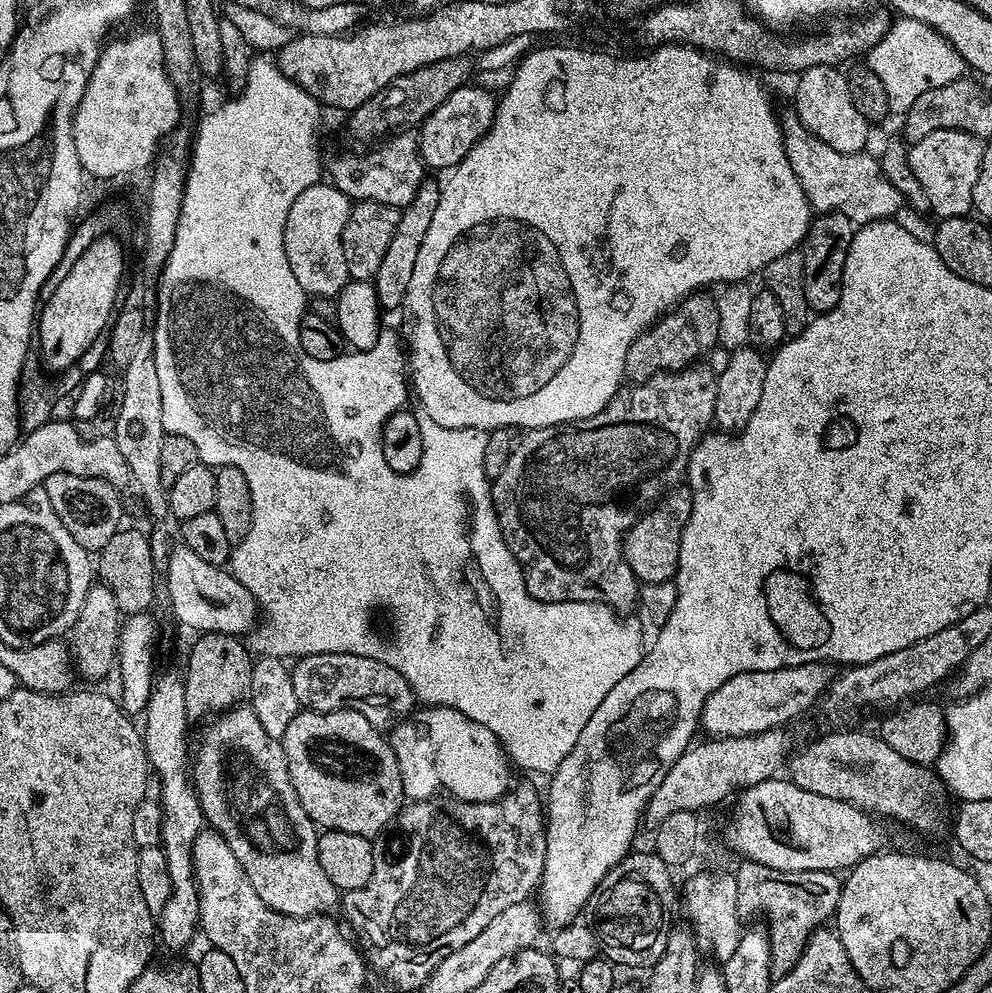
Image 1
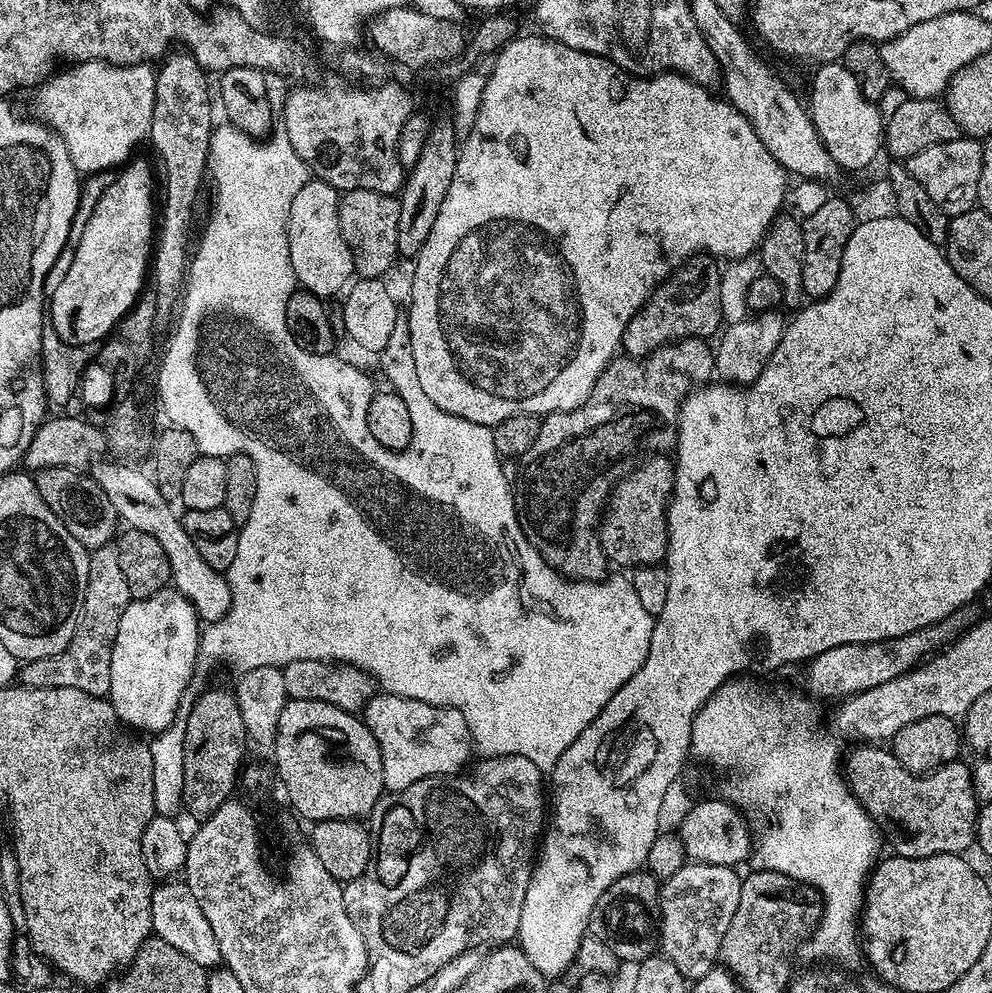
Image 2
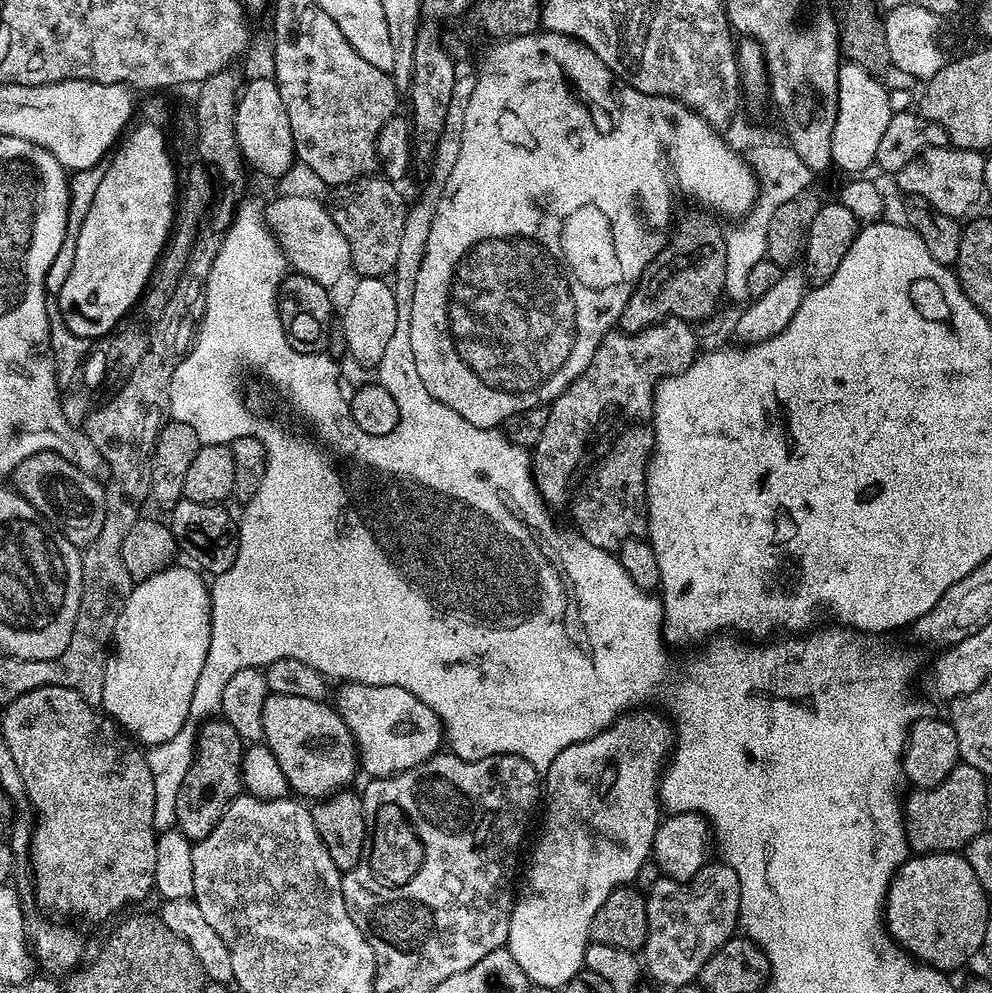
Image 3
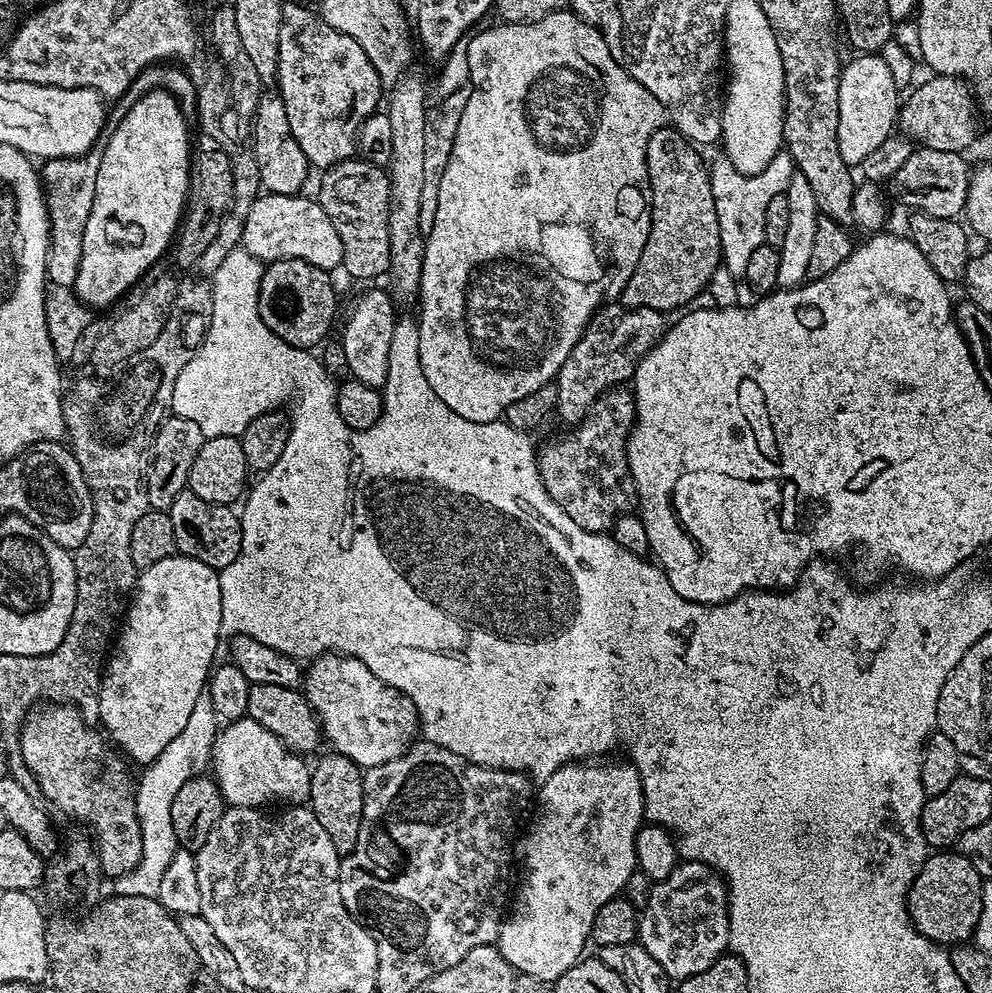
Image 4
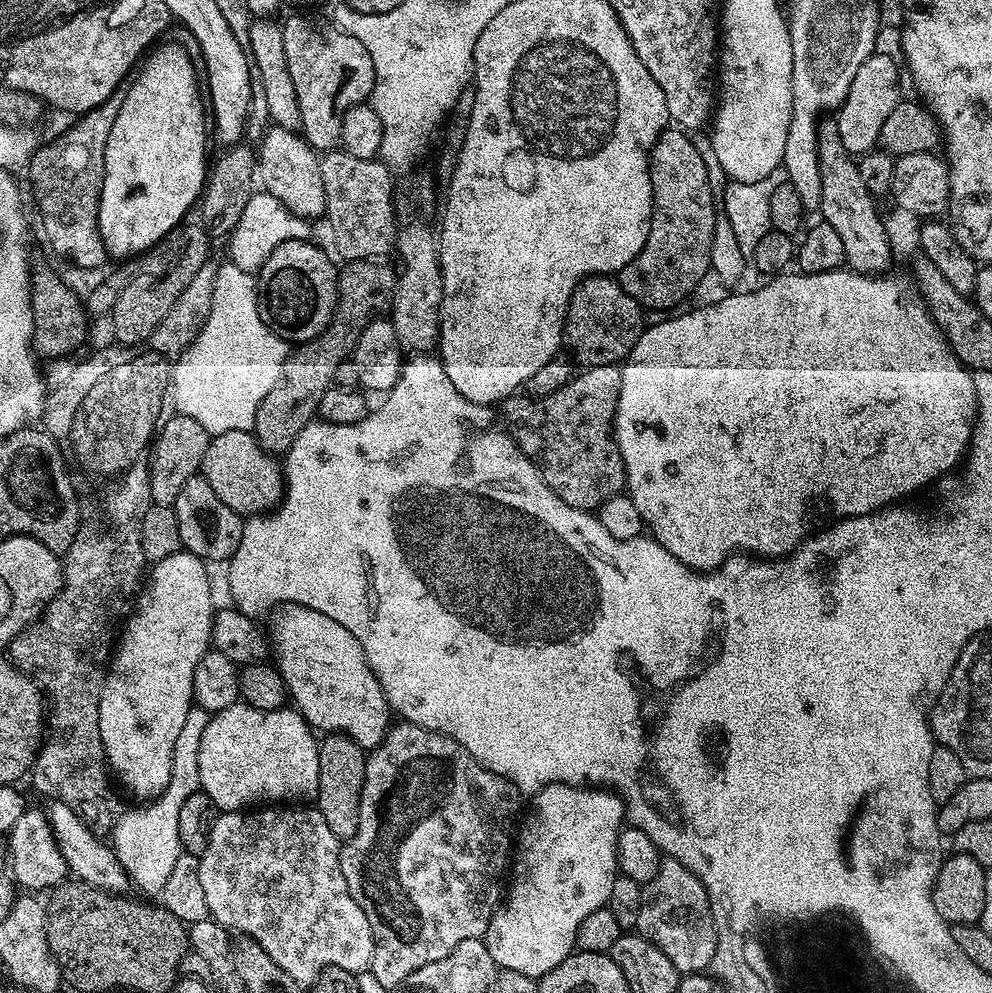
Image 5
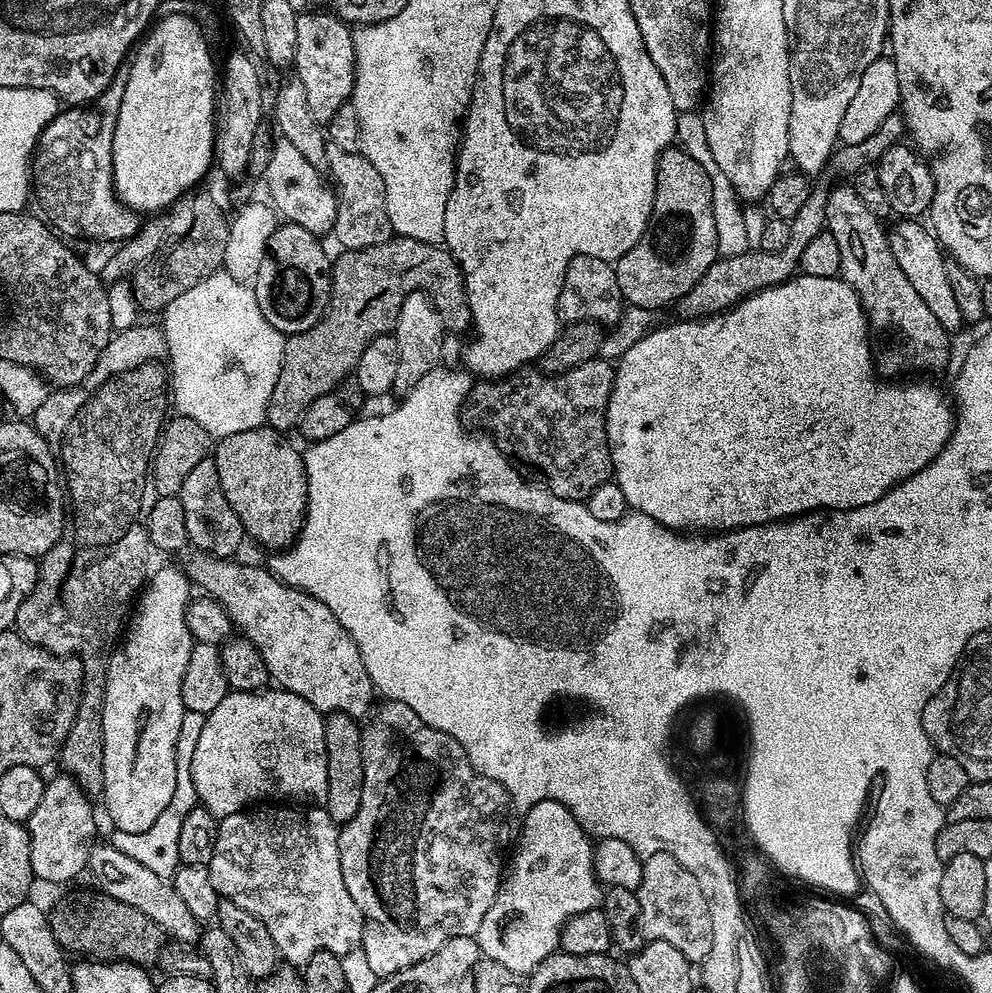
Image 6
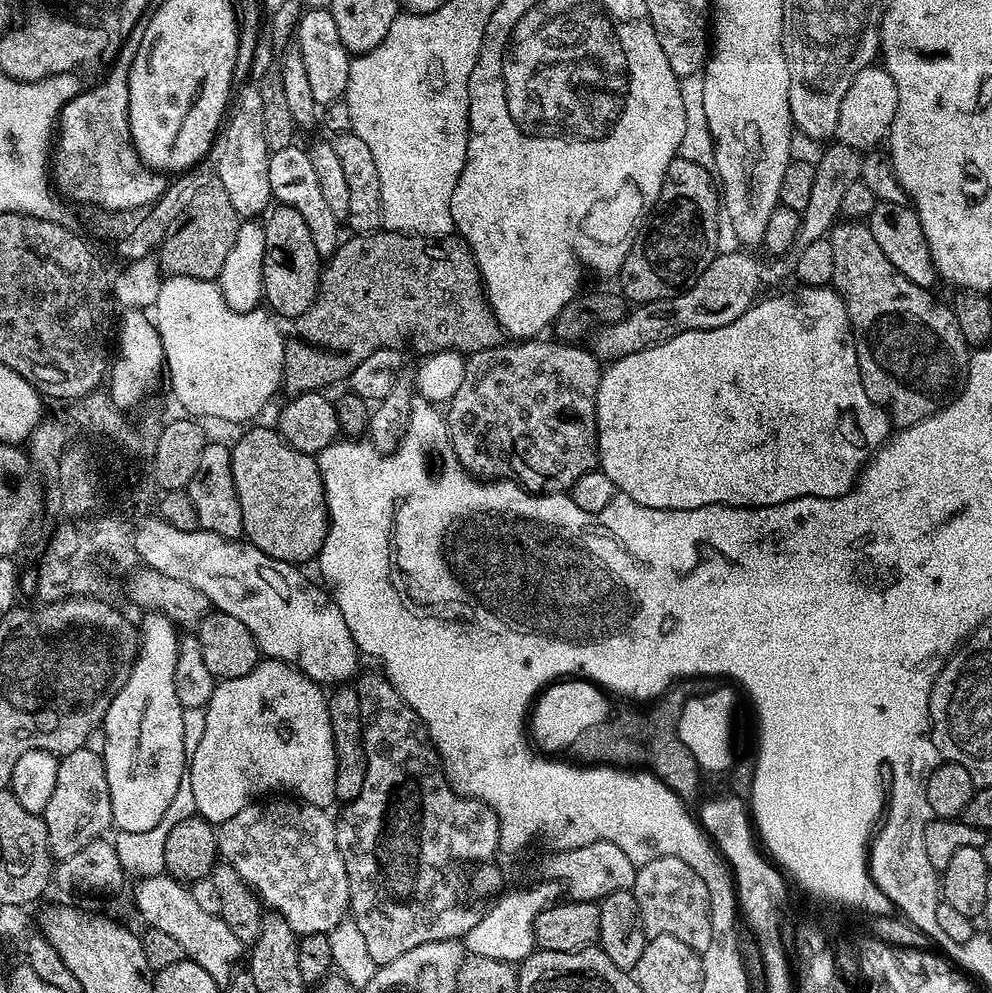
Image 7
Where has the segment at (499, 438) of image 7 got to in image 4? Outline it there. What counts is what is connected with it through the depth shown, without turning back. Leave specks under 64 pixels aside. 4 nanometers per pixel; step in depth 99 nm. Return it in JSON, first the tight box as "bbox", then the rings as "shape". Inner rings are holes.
{"bbox":[538,386,637,533],"shape":[[[617,386],[601,395],[588,409],[583,420],[567,429],[565,436],[556,436],[538,448],[540,480],[546,486],[550,498],[582,526],[587,532],[607,533],[612,523],[619,517],[633,511],[637,503],[634,478],[628,465],[628,435],[636,423],[636,398],[627,387]]]}

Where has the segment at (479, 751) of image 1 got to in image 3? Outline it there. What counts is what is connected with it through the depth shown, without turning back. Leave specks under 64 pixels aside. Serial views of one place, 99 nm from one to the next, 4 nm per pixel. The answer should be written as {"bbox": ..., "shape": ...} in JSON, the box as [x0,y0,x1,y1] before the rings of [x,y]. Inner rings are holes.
{"bbox":[334,682,445,778],"shape":[[[344,682],[339,687],[340,693],[337,694],[336,700],[334,696],[334,707],[356,740],[358,764],[363,775],[365,772],[365,777],[379,778],[405,772],[441,751],[445,743],[443,722],[438,718],[438,714],[434,714],[434,710],[430,710],[430,706],[426,706],[426,702],[414,698],[410,690],[402,686],[374,686],[355,682]]]}

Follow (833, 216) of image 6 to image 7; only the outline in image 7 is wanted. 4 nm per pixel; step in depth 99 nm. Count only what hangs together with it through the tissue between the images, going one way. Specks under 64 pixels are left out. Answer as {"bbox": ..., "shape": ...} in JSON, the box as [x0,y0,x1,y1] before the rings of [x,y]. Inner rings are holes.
{"bbox":[830,223,970,428],"shape":[[[837,223],[830,233],[830,239],[834,246],[831,287],[844,297],[852,337],[856,343],[862,386],[870,402],[884,409],[893,425],[909,428],[911,424],[922,422],[949,403],[967,373],[970,345],[962,338],[962,330],[958,330],[958,322],[954,319],[951,307],[945,301],[943,304],[935,300],[929,289],[914,286],[910,278],[894,270],[890,258],[882,254],[874,234],[870,234],[867,223]]]}

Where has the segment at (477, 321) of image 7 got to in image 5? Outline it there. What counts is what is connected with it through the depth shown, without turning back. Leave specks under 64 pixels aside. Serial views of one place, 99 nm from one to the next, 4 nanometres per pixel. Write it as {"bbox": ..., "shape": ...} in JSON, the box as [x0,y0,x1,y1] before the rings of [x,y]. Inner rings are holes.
{"bbox":[251,260,396,454],"shape":[[[353,260],[343,267],[338,272],[332,321],[324,327],[322,334],[289,351],[274,386],[270,386],[270,394],[266,394],[256,408],[251,431],[261,448],[269,454],[286,454],[292,449],[298,434],[302,434],[304,427],[319,413],[322,394],[333,387],[335,370],[351,357],[364,327],[389,311],[392,289],[396,287],[393,269],[375,260]]]}

